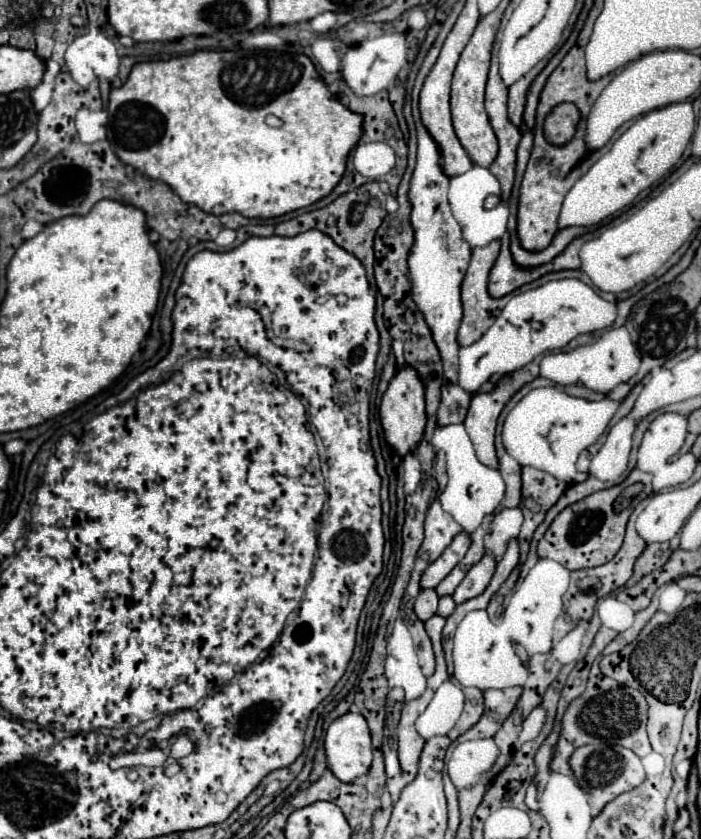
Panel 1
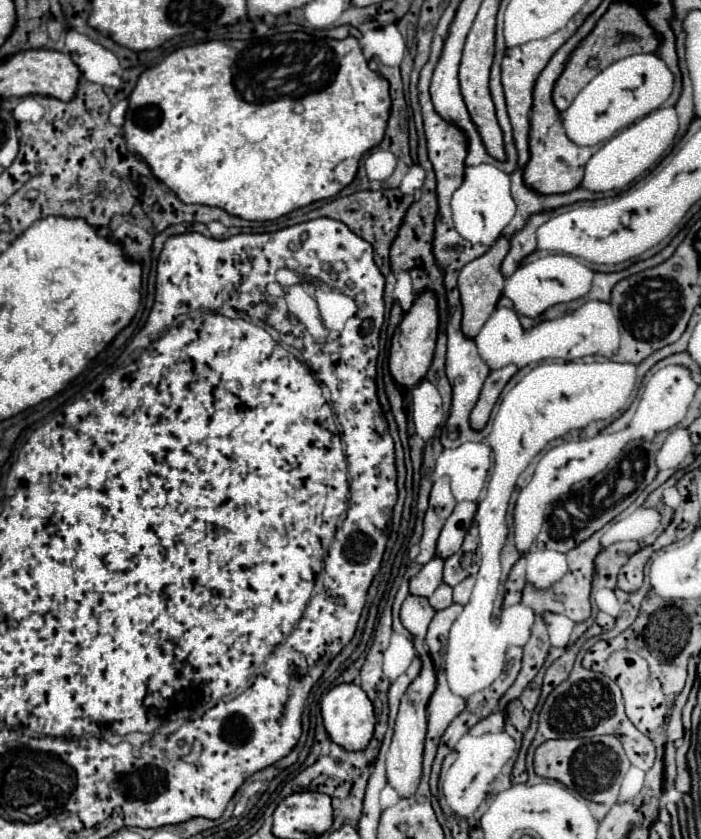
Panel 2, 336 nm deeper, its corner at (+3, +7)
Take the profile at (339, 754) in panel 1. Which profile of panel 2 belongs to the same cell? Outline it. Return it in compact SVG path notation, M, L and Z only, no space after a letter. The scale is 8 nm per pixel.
M351 682L351 684L333 686L321 700L321 716L331 740L343 746L345 750L363 750L373 738L373 728L375 728L373 704L359 684Z

